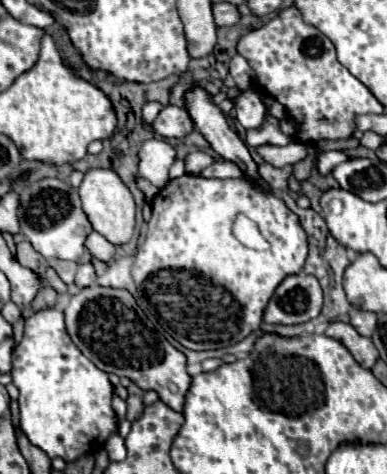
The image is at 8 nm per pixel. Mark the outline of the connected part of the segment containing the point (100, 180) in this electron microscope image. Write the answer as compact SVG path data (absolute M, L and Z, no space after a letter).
M89 169L77 191L83 201L83 211L87 213L97 233L101 233L113 245L123 245L131 239L135 227L135 201L127 185L119 179L119 175L113 169Z

